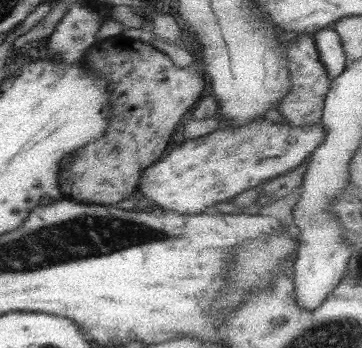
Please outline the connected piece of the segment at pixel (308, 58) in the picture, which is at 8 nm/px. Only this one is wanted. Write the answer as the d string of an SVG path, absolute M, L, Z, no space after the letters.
M301 35L295 36L286 45L287 68L290 74L290 91L278 101L277 110L283 116L284 122L295 126L313 126L320 124L325 93L330 87L330 78L319 60L314 38Z

